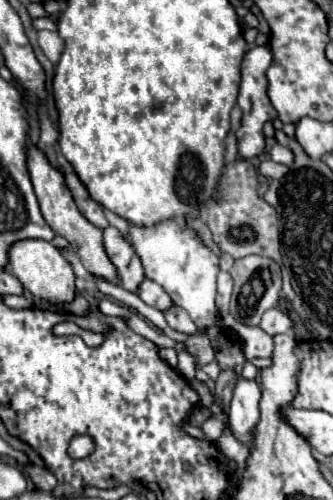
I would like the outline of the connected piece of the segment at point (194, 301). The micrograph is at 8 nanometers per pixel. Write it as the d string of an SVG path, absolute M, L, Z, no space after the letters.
M174 220L160 222L152 228L138 228L130 224L130 238L136 254L142 258L146 278L152 278L154 282L158 282L166 290L166 294L172 298L172 302L176 306L182 306L190 314L198 330L204 330L204 328L208 330L206 334L212 342L212 348L216 350L216 362L220 364L220 368L234 368L236 372L240 372L244 364L242 346L236 340L230 340L230 352L222 354L220 346L222 346L224 332L220 332L220 328L214 326L218 320L216 306L214 306L216 276L220 272L218 256L212 254L204 244L200 244L192 230L180 228Z

